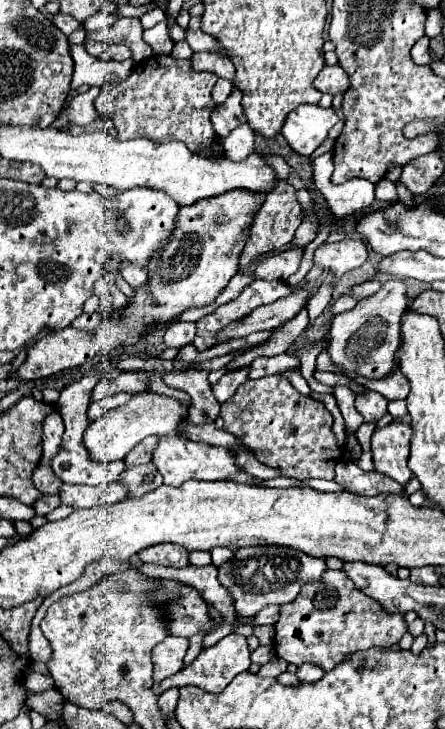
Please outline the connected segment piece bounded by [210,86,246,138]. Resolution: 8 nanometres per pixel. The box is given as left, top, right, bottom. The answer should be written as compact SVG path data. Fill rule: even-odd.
M234 86L232 94L226 98L224 104L218 104L212 114L210 114L210 120L212 120L212 126L216 130L216 134L220 138L228 136L230 130L234 130L236 126L240 126L240 122L246 122L244 114L242 114L242 92Z

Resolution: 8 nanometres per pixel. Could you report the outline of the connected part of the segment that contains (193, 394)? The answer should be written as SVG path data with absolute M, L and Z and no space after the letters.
M174 368L162 376L170 388L180 388L192 398L192 408L186 418L188 424L212 424L220 416L220 402L212 394L208 374L208 370L198 368Z

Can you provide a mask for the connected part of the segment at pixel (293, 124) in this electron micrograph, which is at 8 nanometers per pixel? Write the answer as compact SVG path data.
M302 104L286 116L280 132L294 152L310 156L326 140L328 130L338 120L334 106L322 108L318 104Z

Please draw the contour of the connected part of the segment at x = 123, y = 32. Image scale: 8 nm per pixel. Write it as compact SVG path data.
M118 18L118 22L108 30L98 30L86 36L84 44L104 42L104 44L126 44L132 50L132 60L142 62L152 56L152 48L142 40L142 26L138 18Z

